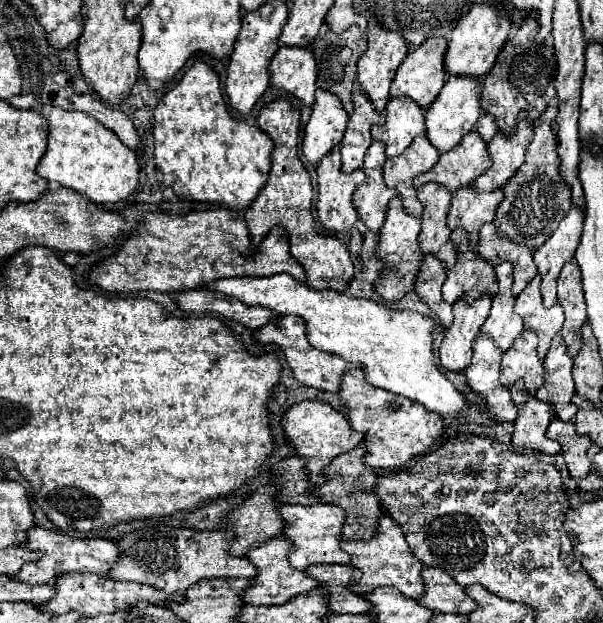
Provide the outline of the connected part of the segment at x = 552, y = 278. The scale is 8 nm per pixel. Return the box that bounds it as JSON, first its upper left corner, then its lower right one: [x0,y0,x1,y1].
[534,205,584,307]

